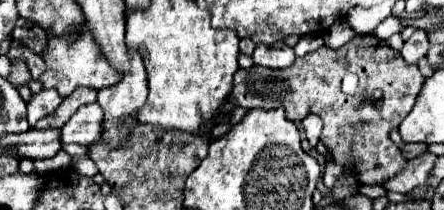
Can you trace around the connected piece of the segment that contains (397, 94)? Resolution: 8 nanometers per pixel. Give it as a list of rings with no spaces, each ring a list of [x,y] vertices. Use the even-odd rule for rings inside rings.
[[[362,35],[340,49],[320,47],[284,69],[260,65],[238,69],[228,101],[244,109],[258,107],[270,111],[282,107],[290,121],[302,121],[308,113],[320,115],[324,121],[320,139],[330,149],[332,159],[340,165],[354,161],[362,185],[384,185],[408,163],[392,143],[390,131],[398,128],[410,113],[422,83],[424,77],[418,65],[406,65],[400,53],[390,49],[386,41]]]

